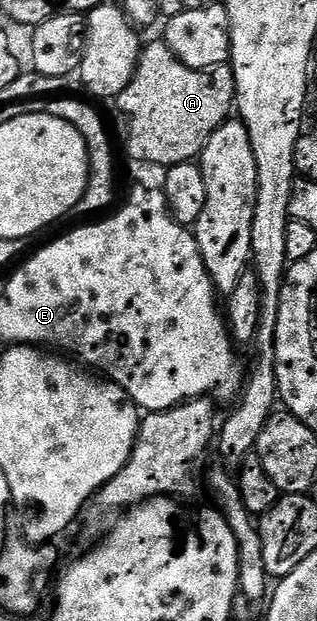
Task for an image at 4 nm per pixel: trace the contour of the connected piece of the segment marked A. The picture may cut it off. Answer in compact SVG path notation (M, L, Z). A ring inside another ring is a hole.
M156 40L142 47L139 52L139 67L135 70L135 75L131 83L125 87L119 94L117 105L121 113L127 117L127 154L135 162L148 162L151 166L160 166L166 168L176 166L182 162L190 162L198 159L202 155L205 144L209 140L209 136L213 136L213 132L217 132L217 128L222 122L228 121L232 117L233 107L235 106L235 74L231 70L230 65L219 66L216 70L194 70L185 64L181 64L181 60L177 60L177 56L173 56L173 52L162 40Z

